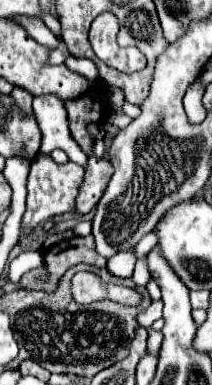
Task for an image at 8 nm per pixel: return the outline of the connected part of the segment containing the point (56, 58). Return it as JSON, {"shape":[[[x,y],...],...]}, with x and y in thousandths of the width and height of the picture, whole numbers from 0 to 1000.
{"shape":[[[269,94],[288,106],[288,117],[269,130],[250,130],[241,135],[241,145],[231,145],[231,156],[222,156],[222,166],[297,166],[297,156],[307,156],[307,145],[325,140],[311,114],[302,112],[288,94]]]}

